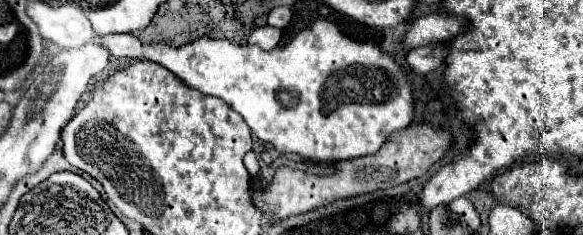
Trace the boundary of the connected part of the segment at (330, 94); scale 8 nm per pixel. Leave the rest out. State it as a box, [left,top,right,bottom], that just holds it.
[105,20,415,162]

